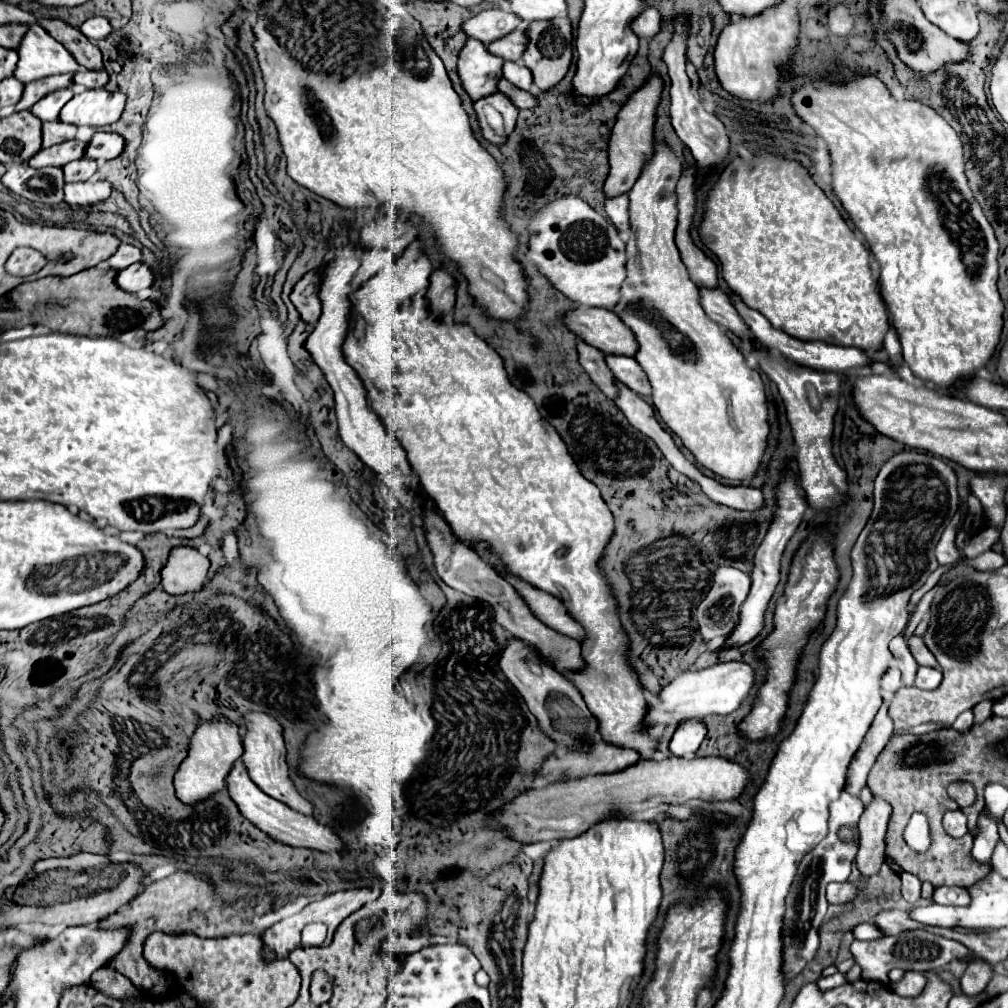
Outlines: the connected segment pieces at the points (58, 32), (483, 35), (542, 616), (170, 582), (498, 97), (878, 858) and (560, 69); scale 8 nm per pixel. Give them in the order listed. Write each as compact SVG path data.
M42 18L42 20L38 20L38 24L42 28L46 28L58 42L62 42L64 48L68 48L68 52L76 58L78 64L82 64L88 70L104 68L102 52L78 28L62 22L62 20L50 20L50 18Z
M490 8L490 10L484 10L484 12L476 14L468 22L464 22L462 28L470 38L476 38L484 44L490 44L490 42L514 32L522 24L524 24L522 18L518 18L514 12L504 12L500 8Z
M504 576L504 578L522 594L526 604L534 612L534 616L538 616L538 620L542 620L546 626L558 630L560 634L572 636L572 638L584 636L582 626L566 614L566 608L558 600L554 600L552 596L546 596L546 592L538 592L536 588L530 588L530 584L514 576Z
M174 548L164 570L162 586L168 594L194 594L208 582L208 558L194 548Z
M496 90L494 94L476 100L474 110L478 114L478 124L484 138L496 146L502 146L514 130L518 116L518 108L514 108L512 100L504 92Z
M874 796L872 804L860 816L860 850L856 856L858 870L864 876L874 876L880 872L880 866L886 860L884 852L884 834L890 818L890 806L884 800Z
M564 16L564 18L554 18L554 20L548 20L548 22L530 22L526 32L528 32L530 42L526 46L522 62L534 74L534 84L542 92L546 92L546 90L554 88L566 76L566 72L570 68L570 62L572 62L572 28L570 28L570 20Z

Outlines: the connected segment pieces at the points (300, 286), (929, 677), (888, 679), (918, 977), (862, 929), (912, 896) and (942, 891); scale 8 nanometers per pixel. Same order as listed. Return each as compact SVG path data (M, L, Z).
M324 262L318 268L304 274L304 278L294 286L290 294L290 300L298 308L302 320L310 324L316 324L322 312L322 304L318 298L320 284L322 284L322 268L324 268Z
M924 666L918 668L918 674L916 674L916 686L918 688L932 690L940 684L940 680L942 680L942 672L938 668L924 668Z
M896 666L888 668L888 670L884 672L880 684L882 684L882 690L884 690L884 692L896 692L896 690L902 686L902 682L900 682L900 670L898 670Z
M906 972L904 978L892 986L892 990L898 994L898 996L904 996L904 998L916 998L924 992L928 984L928 978L920 972Z
M872 922L870 924L858 924L852 932L854 932L856 940L878 940L884 936L884 932Z
M902 872L900 878L902 878L902 896L904 896L904 900L918 902L920 900L920 886L922 886L922 882L916 876L910 876L906 872Z
M942 886L942 888L936 888L936 890L934 890L932 902L946 906L965 907L972 902L972 898L970 898L970 892L968 892L966 888Z

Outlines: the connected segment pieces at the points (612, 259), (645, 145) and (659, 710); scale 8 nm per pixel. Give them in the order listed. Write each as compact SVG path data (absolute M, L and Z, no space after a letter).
M566 196L544 206L530 224L528 256L538 264L538 270L548 276L554 288L558 288L572 302L584 306L608 308L618 304L622 282L626 280L626 244L620 240L618 230L584 200Z
M652 72L648 76L648 80L644 82L642 88L638 88L634 94L628 96L628 100L624 102L622 110L618 112L616 124L612 128L612 136L610 136L610 174L606 178L604 184L604 194L610 196L618 196L628 192L634 182L638 180L638 176L642 174L642 168L648 160L652 160L654 156L654 122L656 122L656 108L660 104L660 96L662 96L662 88L664 88L664 80L660 78L660 74Z
M738 660L720 662L712 668L704 668L696 672L684 672L678 678L674 678L666 688L662 688L658 696L660 704L650 706L648 710L648 722L650 726L666 726L672 720L680 722L680 720L704 718L710 714L730 714L740 708L740 704L750 694L754 684L756 684L756 672L746 662L738 662Z

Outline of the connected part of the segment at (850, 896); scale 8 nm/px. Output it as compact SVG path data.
M830 882L826 888L826 898L830 904L846 904L858 896L860 888L852 882Z

